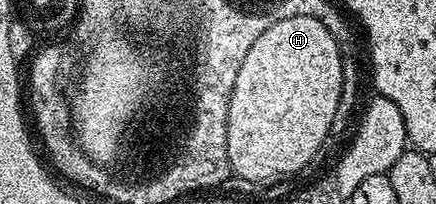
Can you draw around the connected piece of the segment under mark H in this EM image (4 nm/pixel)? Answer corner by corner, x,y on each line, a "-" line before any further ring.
315,17
275,22
251,41
235,78
235,90
231,90
227,156
234,177
265,184
307,167
325,139
330,139
344,72
336,38

